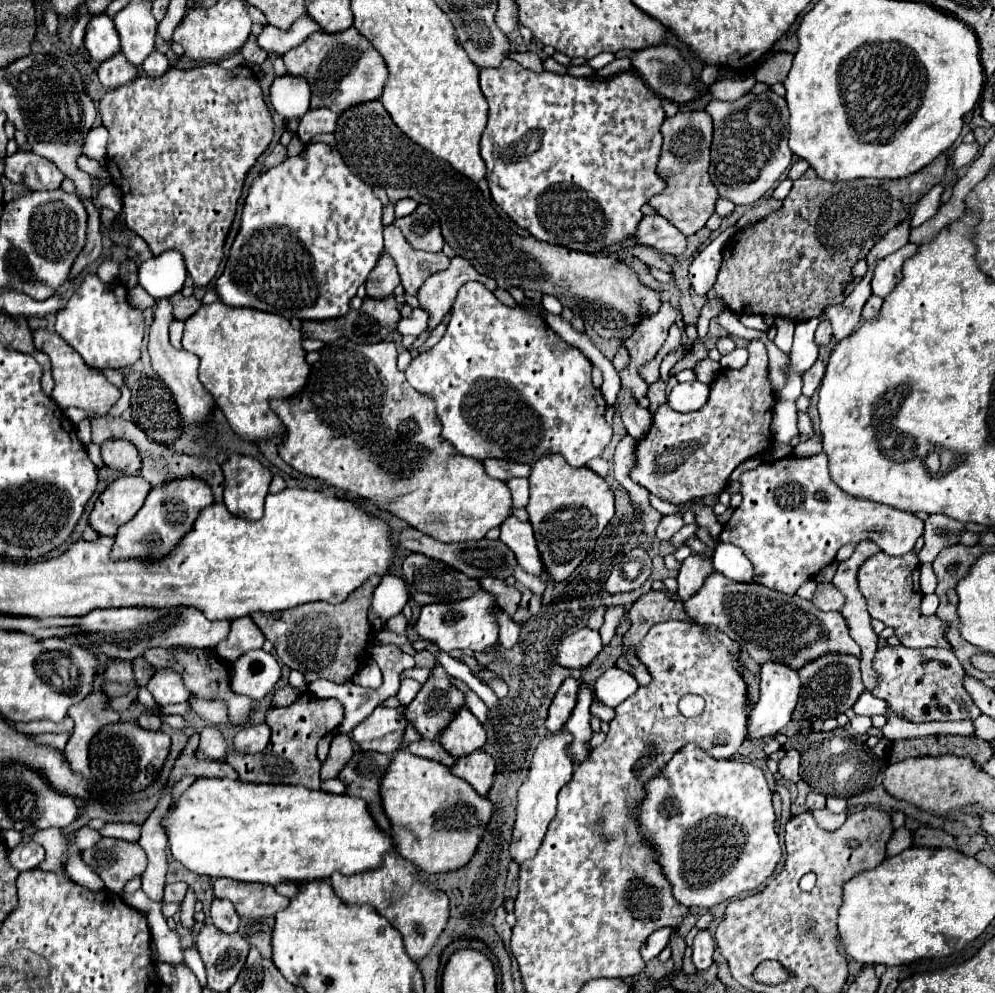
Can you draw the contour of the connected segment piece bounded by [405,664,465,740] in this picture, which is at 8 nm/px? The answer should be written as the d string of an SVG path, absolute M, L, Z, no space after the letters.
M441 664L433 666L433 676L423 684L417 698L407 706L407 720L415 724L423 738L435 740L455 716L465 696L451 684L451 676Z

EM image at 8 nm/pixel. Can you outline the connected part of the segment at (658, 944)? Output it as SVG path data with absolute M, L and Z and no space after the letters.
M663 928L661 932L653 932L645 940L645 944L641 946L641 956L643 956L645 962L659 956L659 952L669 944L669 934L671 934L671 928Z

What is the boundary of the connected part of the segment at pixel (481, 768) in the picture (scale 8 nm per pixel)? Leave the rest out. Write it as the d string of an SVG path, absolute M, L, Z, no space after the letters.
M477 750L471 756L457 758L455 766L451 766L449 770L455 776L469 782L475 788L475 792L479 792L481 796L487 796L489 784L493 782L495 764L493 764L493 758L489 754L485 754L483 750Z

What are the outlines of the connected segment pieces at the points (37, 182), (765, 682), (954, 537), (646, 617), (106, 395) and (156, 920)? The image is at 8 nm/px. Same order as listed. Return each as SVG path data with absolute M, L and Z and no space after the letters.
M19 150L5 158L5 178L15 184L23 182L31 190L57 190L65 174L47 158Z
M783 662L761 664L761 698L759 698L757 706L753 706L753 710L751 710L749 728L747 728L751 744L761 746L787 726L787 722L791 720L791 714L797 706L799 692L801 692L801 682L799 682L797 670L793 670L791 666L787 666Z
M931 514L925 520L925 546L919 552L919 560L933 562L943 548L961 542L961 532L965 532L963 522L957 522L943 514Z
M655 590L641 596L633 604L629 618L631 618L631 628L623 636L623 656L617 660L617 668L621 670L629 670L629 664L625 660L627 648L637 650L641 638L653 624L665 622L665 620L687 620L689 622L689 618L683 612L683 602L673 602L663 592L655 592Z
M37 330L33 336L35 336L35 348L45 352L49 356L49 360L51 360L51 374L53 374L53 380L55 380L55 388L53 388L51 398L61 408L75 406L75 408L87 410L91 414L97 414L97 416L107 414L109 408L121 396L119 388L115 388L99 370L89 368L85 364L85 360L57 332L53 332L53 330Z
M142 891L124 895L125 902L137 910L143 910L149 928L153 934L153 942L157 946L157 960L167 964L183 964L183 948L179 942L179 934L167 926L165 916L161 914L161 902L153 902L149 898L143 898Z

